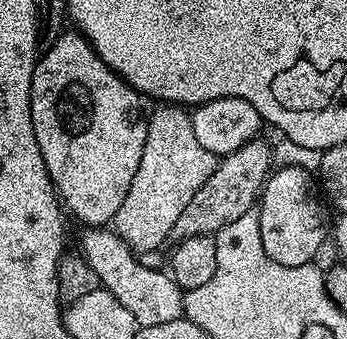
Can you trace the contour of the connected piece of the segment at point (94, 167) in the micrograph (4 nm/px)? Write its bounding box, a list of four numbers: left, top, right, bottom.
[30,30,147,226]

